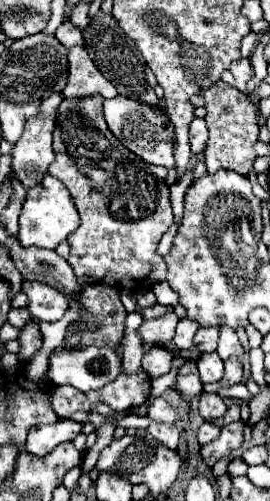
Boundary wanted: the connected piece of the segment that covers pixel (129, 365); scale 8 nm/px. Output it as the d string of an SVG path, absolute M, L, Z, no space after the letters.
M139 311L129 313L125 319L125 335L121 339L123 345L123 371L133 375L133 371L141 371L141 357L143 357L143 343L137 335L137 327L143 323Z

